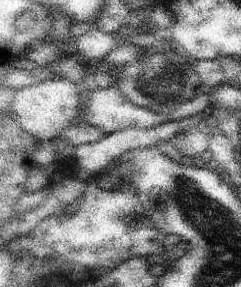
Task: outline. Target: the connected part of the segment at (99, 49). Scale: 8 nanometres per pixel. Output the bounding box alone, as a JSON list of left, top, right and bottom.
[77,27,126,60]

